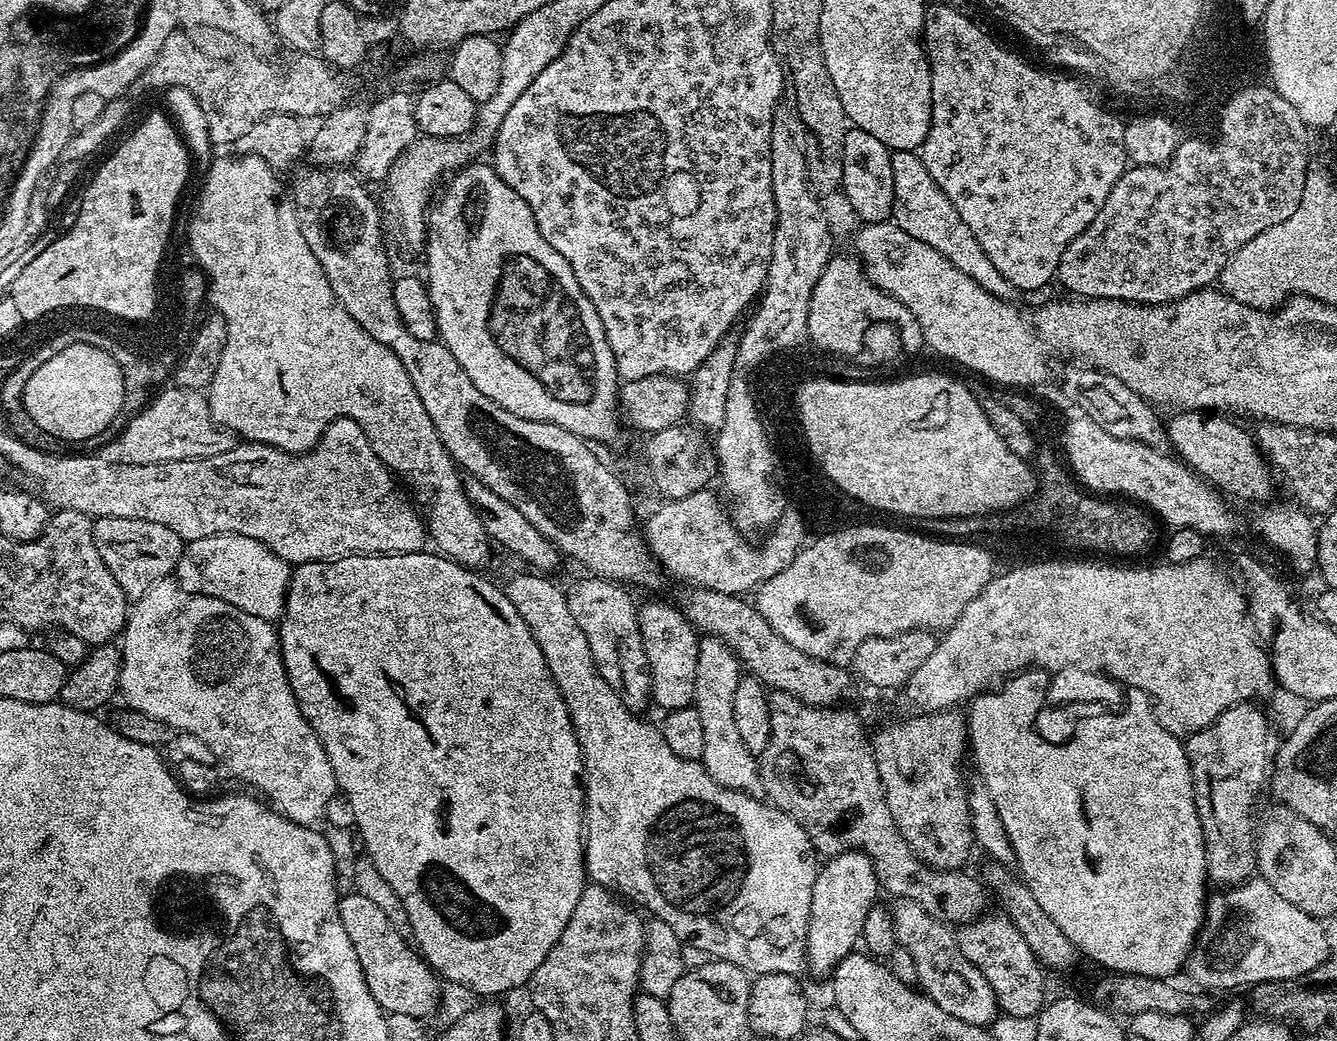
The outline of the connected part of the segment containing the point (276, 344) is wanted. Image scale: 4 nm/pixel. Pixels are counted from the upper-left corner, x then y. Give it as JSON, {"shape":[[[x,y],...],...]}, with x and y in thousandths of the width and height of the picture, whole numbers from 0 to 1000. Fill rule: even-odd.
{"shape":[[[173,149],[165,150],[156,159],[156,166],[153,169],[153,178],[150,181],[150,193],[147,194],[147,201],[144,204],[144,212],[141,215],[141,234],[144,237],[144,244],[147,245],[146,253],[151,258],[155,268],[155,283],[157,285],[157,292],[159,288],[159,294],[162,295],[159,297],[169,309],[169,332],[166,336],[163,355],[160,355],[160,363],[154,374],[154,383],[159,404],[176,417],[180,424],[200,427],[203,430],[219,436],[231,434],[236,430],[236,426],[241,421],[242,414],[248,408],[249,403],[262,402],[265,405],[268,405],[268,409],[271,409],[280,436],[283,436],[283,440],[289,448],[290,452],[298,458],[307,470],[307,476],[316,493],[319,514],[322,516],[322,522],[323,519],[326,522],[325,529],[330,534],[335,535],[340,542],[347,543],[348,546],[361,547],[361,542],[368,534],[369,520],[365,514],[359,493],[349,478],[345,451],[334,432],[334,428],[331,428],[331,421],[328,421],[328,413],[325,413],[325,405],[322,405],[322,398],[319,398],[319,390],[316,390],[316,382],[313,382],[313,375],[310,375],[310,367],[307,367],[307,359],[304,359],[304,352],[301,352],[301,348],[298,348],[298,340],[295,340],[295,336],[286,332],[286,329],[283,329],[283,325],[277,325],[277,321],[274,321],[274,317],[271,317],[271,313],[268,313],[268,309],[265,309],[265,305],[262,305],[262,302],[259,302],[256,290],[253,290],[250,279],[247,279],[247,271],[241,259],[241,252],[238,252],[238,248],[235,248],[234,242],[232,241],[232,235],[226,225],[221,197],[214,183],[213,174],[212,177],[206,170],[209,169],[207,162],[203,161],[198,154],[192,150]]]}

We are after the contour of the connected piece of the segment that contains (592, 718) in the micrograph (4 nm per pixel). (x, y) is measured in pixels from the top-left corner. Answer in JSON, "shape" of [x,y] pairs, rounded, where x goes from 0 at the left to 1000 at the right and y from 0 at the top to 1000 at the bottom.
{"shape":[[[396,551],[398,553],[383,553],[378,560],[378,568],[381,578],[384,578],[384,582],[387,586],[387,590],[390,590],[390,598],[393,598],[393,601],[396,601],[396,609],[399,609],[399,613],[402,617],[402,624],[405,624],[405,632],[408,632],[408,640],[411,644],[411,647],[414,651],[414,655],[417,659],[417,663],[420,667],[420,671],[423,674],[423,682],[426,686],[426,694],[429,697],[429,705],[432,709],[432,717],[434,718],[434,726],[437,729],[437,744],[435,752],[437,754],[437,837],[439,844],[444,849],[447,849],[450,853],[454,853],[455,857],[460,859],[461,862],[466,863],[467,866],[472,866],[473,869],[478,870],[485,881],[498,886],[498,890],[501,890],[501,893],[504,893],[504,897],[507,897],[507,901],[512,908],[518,907],[523,913],[527,914],[532,921],[542,922],[549,928],[556,930],[557,934],[562,936],[563,939],[572,938],[573,936],[591,936],[592,938],[598,939],[598,933],[601,935],[603,930],[603,897],[606,890],[606,863],[609,859],[609,847],[610,846],[610,840],[612,837],[611,819],[609,817],[606,805],[604,804],[603,797],[600,795],[594,788],[594,786],[589,784],[585,778],[578,775],[577,772],[572,770],[571,768],[565,765],[559,765],[556,761],[553,761],[548,757],[540,755],[537,751],[534,751],[534,747],[531,747],[531,744],[527,739],[526,733],[522,730],[511,730],[507,728],[507,724],[504,724],[504,720],[501,720],[501,717],[498,717],[498,709],[496,702],[493,698],[491,699],[488,695],[484,695],[481,691],[481,687],[472,684],[472,682],[467,677],[465,671],[462,671],[462,667],[459,667],[459,663],[456,663],[456,659],[453,659],[453,651],[450,651],[450,647],[447,647],[447,640],[444,640],[444,628],[441,628],[441,617],[438,617],[438,609],[435,609],[435,604],[432,602],[432,598],[429,598],[429,590],[426,590],[426,582],[425,581],[425,574],[423,566],[419,566],[417,562],[407,551]]]}

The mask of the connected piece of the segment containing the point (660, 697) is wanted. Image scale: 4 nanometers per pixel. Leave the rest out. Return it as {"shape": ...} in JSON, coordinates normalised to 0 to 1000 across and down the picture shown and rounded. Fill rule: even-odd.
{"shape":[[[479,579],[477,584],[477,591],[479,593],[480,621],[483,624],[483,636],[486,640],[486,651],[488,652],[487,675],[497,680],[497,685],[515,679],[519,671],[519,651],[522,651],[522,621],[524,612],[508,583],[504,584],[501,580]]]}

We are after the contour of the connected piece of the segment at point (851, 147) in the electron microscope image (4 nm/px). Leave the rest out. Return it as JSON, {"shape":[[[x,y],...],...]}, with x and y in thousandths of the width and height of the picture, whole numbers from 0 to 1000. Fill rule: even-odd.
{"shape":[[[635,122],[630,140],[630,175],[628,181],[639,207],[646,215],[660,215],[666,208],[669,194],[669,163],[666,163],[667,146],[648,125]]]}

